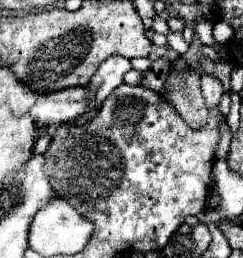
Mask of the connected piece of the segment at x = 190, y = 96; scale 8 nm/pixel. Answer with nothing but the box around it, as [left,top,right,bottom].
[163,68,209,128]

